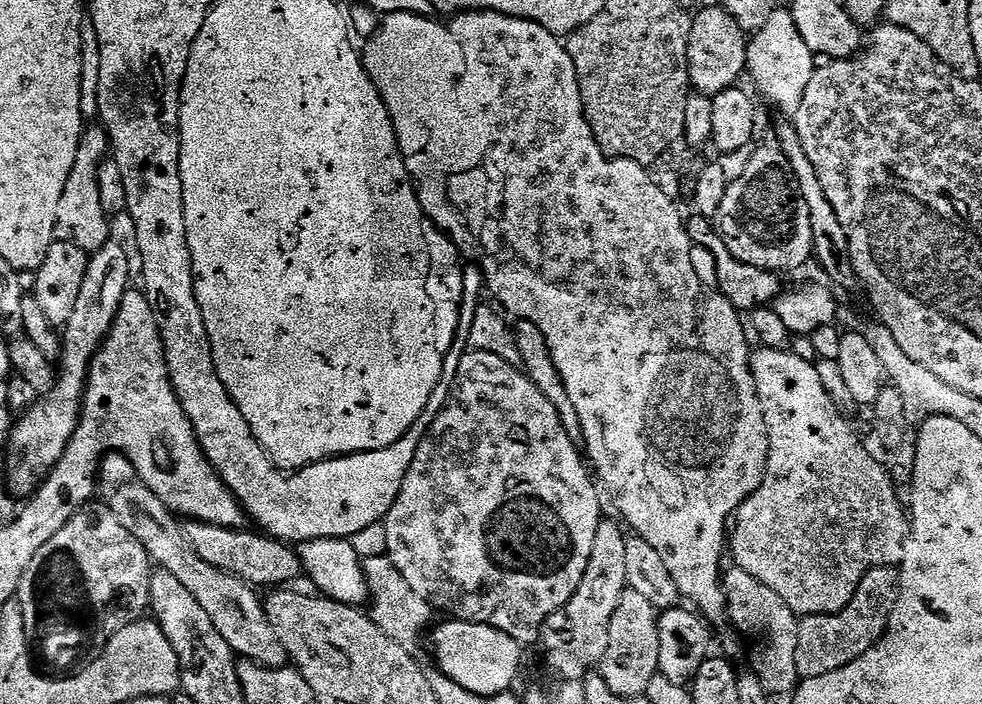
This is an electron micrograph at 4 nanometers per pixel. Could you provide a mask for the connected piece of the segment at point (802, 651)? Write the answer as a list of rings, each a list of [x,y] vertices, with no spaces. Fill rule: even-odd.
[[[895,567],[871,568],[858,582],[850,602],[842,610],[829,616],[806,616],[796,626],[794,666],[800,680],[830,674],[866,654],[884,637],[888,619],[896,605],[900,590],[900,574]]]

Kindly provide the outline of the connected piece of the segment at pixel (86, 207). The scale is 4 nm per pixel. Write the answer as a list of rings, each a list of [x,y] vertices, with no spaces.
[[[85,127],[80,136],[78,158],[74,158],[74,170],[70,170],[70,178],[66,178],[66,190],[62,190],[62,199],[58,201],[55,239],[73,244],[87,254],[102,250],[102,246],[110,243],[110,217],[103,212],[99,198],[99,174],[102,171],[100,163],[106,160],[109,152],[108,135],[104,133],[103,128]]]

